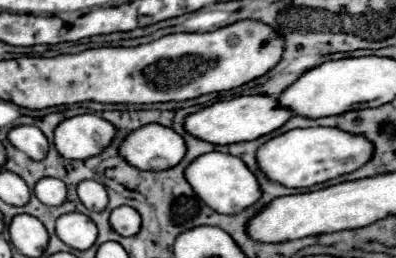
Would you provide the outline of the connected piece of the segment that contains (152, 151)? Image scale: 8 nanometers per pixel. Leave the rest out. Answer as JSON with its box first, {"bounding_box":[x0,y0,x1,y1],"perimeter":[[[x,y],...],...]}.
{"bounding_box":[119,124,187,170],"perimeter":[[[147,124],[131,132],[119,152],[123,152],[123,158],[139,170],[167,170],[185,158],[187,146],[183,136],[179,136],[173,128]]]}

